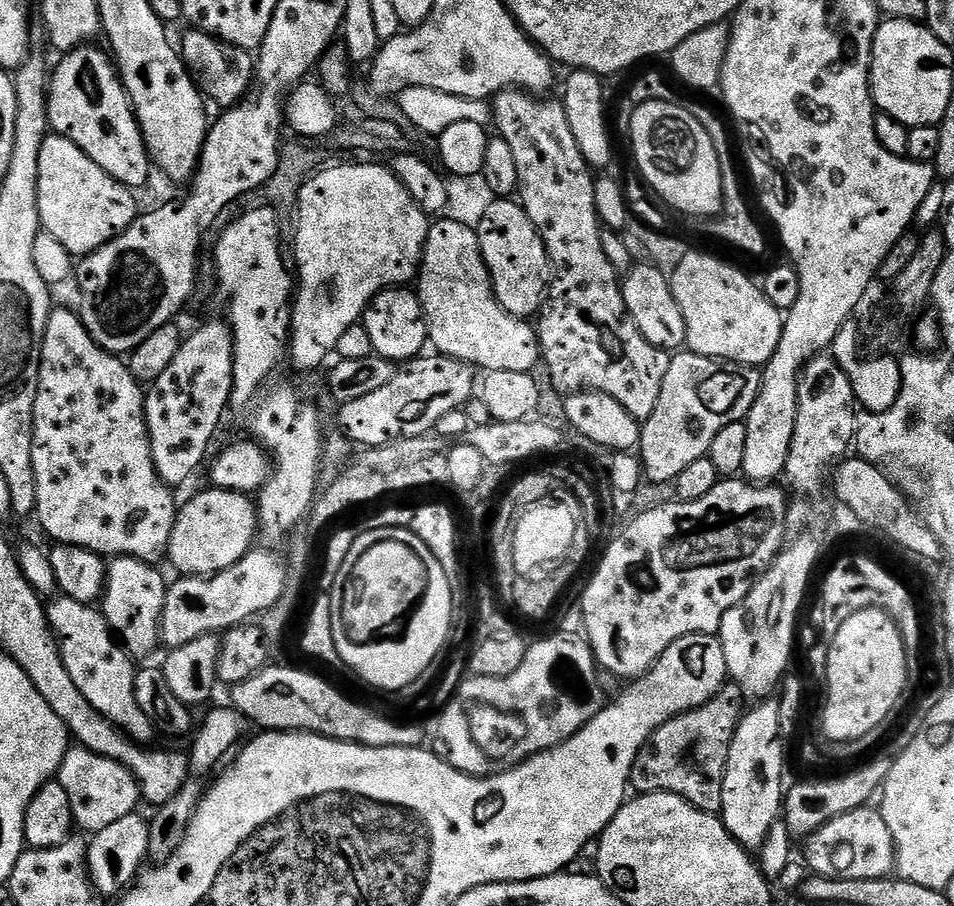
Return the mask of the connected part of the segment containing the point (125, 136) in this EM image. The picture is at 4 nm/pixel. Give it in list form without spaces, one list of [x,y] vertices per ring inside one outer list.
[[[76,48],[61,58],[60,65],[53,72],[51,69],[46,84],[46,120],[53,133],[73,140],[117,184],[133,190],[147,182],[150,157],[144,142],[138,139],[138,124],[135,124],[137,121],[130,111],[130,101],[118,79],[113,61],[105,56],[96,48]]]

